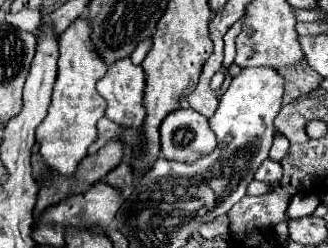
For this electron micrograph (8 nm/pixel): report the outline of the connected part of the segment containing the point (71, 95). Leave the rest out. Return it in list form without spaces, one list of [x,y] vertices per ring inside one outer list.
[[[79,17],[59,39],[59,75],[53,87],[53,97],[49,113],[37,127],[35,141],[39,143],[39,153],[45,165],[57,175],[73,175],[79,161],[87,155],[89,145],[97,139],[95,123],[105,115],[105,99],[97,93],[95,83],[105,75],[107,67],[93,55],[89,47],[89,25],[85,17]]]

